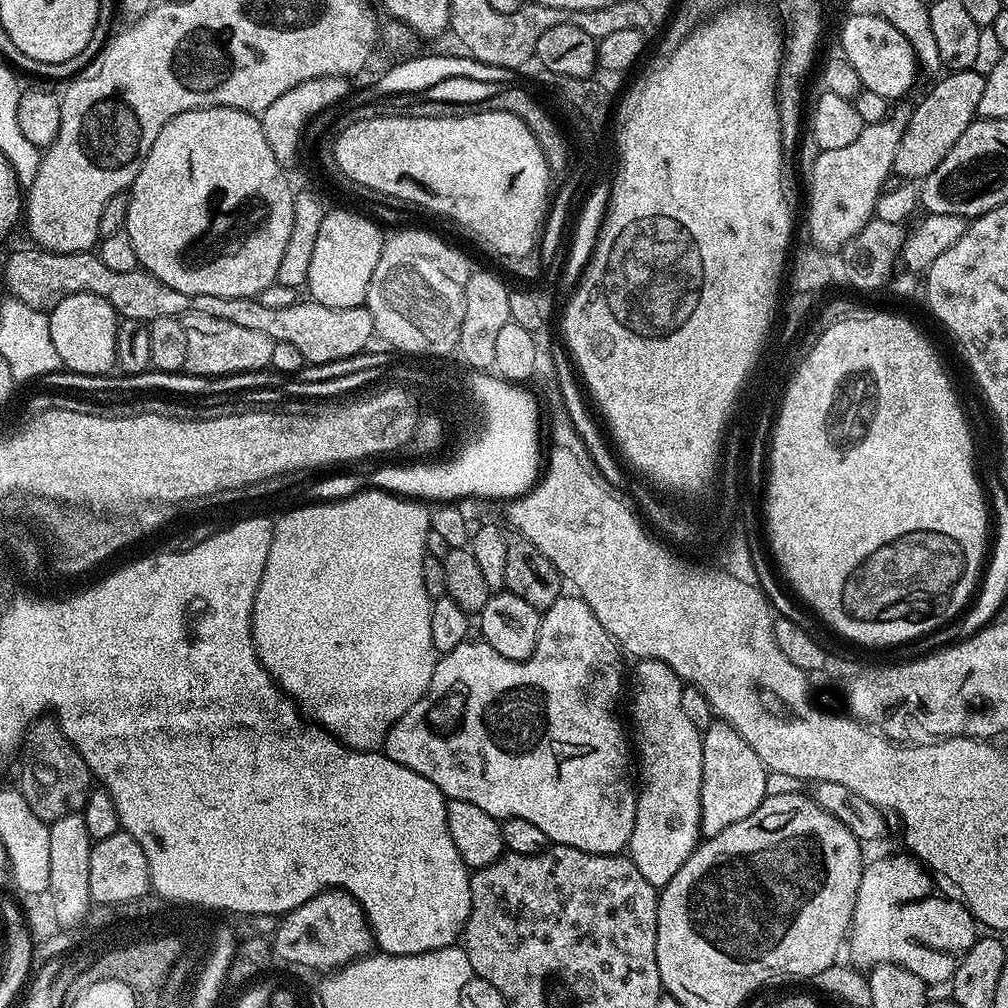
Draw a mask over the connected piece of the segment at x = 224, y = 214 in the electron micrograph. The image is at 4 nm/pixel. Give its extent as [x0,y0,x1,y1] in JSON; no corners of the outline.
[126,106,296,298]

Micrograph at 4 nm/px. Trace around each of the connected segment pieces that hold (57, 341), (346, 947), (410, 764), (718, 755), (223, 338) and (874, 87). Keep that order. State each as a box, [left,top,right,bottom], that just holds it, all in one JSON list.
[[48,292,118,375],[270,890,373,974],[382,594,637,856],[700,719,769,838],[179,312,273,376],[840,12,918,102]]

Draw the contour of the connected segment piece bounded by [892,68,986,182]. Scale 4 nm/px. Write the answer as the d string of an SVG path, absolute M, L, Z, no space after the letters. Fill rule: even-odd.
M967 68L961 72L948 72L941 75L940 78L941 80L929 90L928 97L917 106L916 110L914 108L911 111L902 142L898 142L898 154L894 154L892 171L901 181L920 182L925 176L938 170L938 162L942 162L942 158L946 158L946 154L950 154L950 150L954 150L954 142L958 142L958 138L962 138L962 134L966 134L972 121L977 119L976 111L978 102L982 99L985 73L976 68Z

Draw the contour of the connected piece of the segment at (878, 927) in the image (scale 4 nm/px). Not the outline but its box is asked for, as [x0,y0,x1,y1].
[846,855,978,985]

